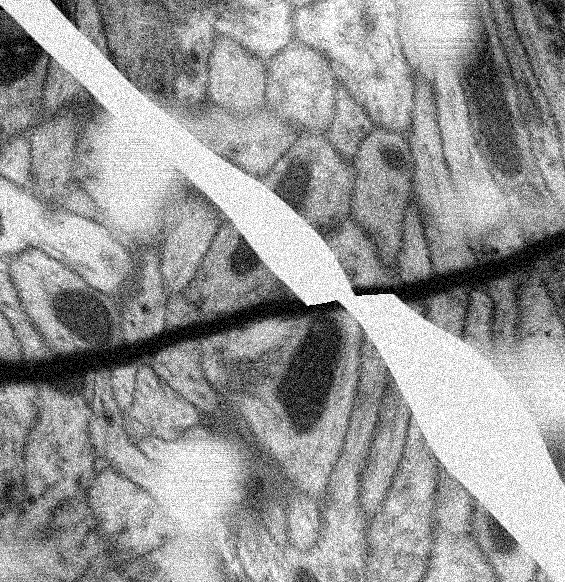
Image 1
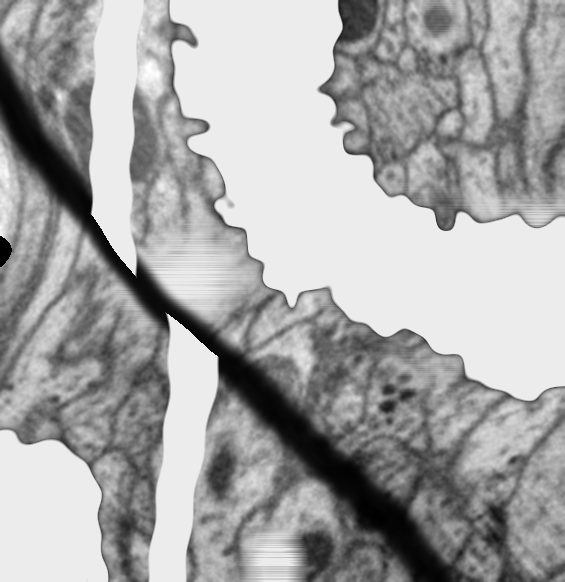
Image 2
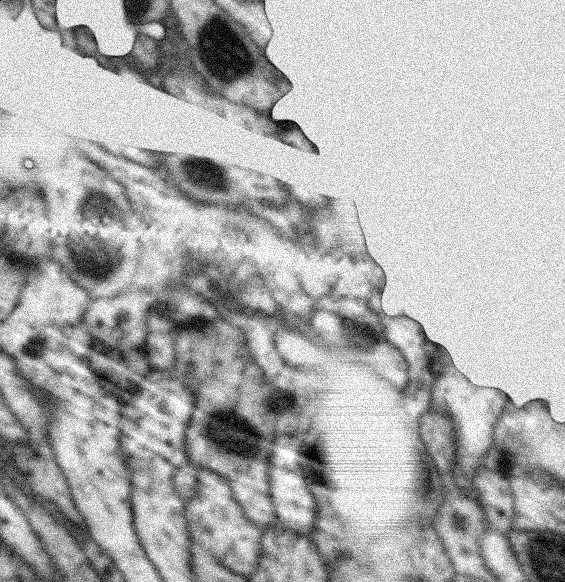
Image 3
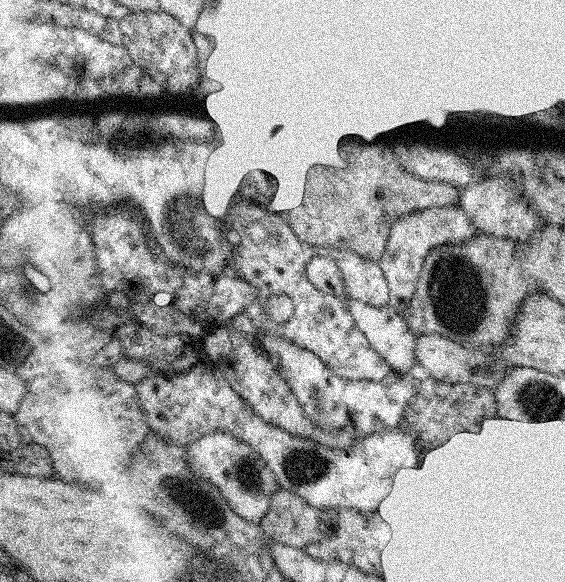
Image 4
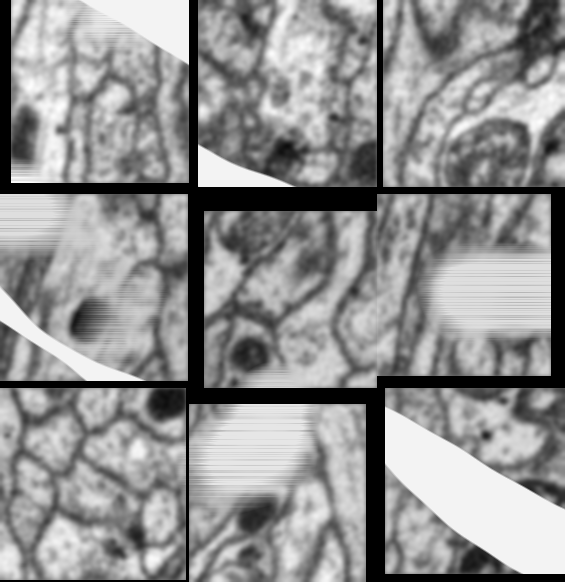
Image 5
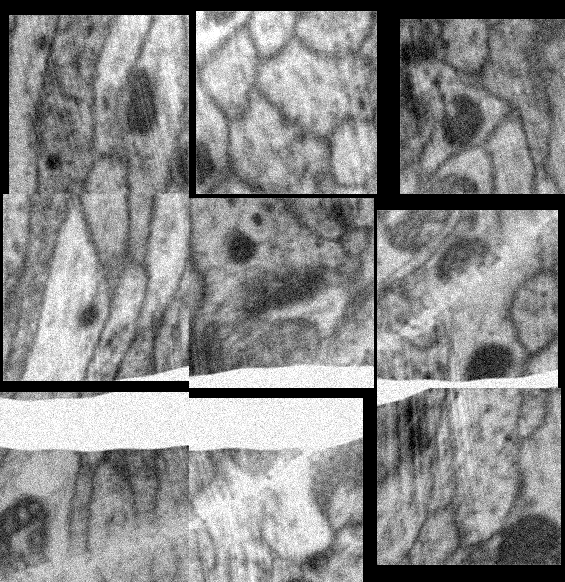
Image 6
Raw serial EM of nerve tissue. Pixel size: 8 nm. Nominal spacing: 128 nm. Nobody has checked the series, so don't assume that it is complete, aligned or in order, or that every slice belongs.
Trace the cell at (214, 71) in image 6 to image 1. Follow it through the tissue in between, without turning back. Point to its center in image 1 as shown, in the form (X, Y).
(349, 127)

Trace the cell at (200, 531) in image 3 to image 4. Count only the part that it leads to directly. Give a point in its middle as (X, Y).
(430, 159)

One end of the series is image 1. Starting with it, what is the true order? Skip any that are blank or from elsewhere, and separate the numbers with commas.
1, 6, 5, 2, 4, 3

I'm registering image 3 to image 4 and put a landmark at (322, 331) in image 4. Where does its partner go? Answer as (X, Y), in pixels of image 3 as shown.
(351, 319)

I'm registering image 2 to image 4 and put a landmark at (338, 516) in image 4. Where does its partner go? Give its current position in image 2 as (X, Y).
(493, 180)

